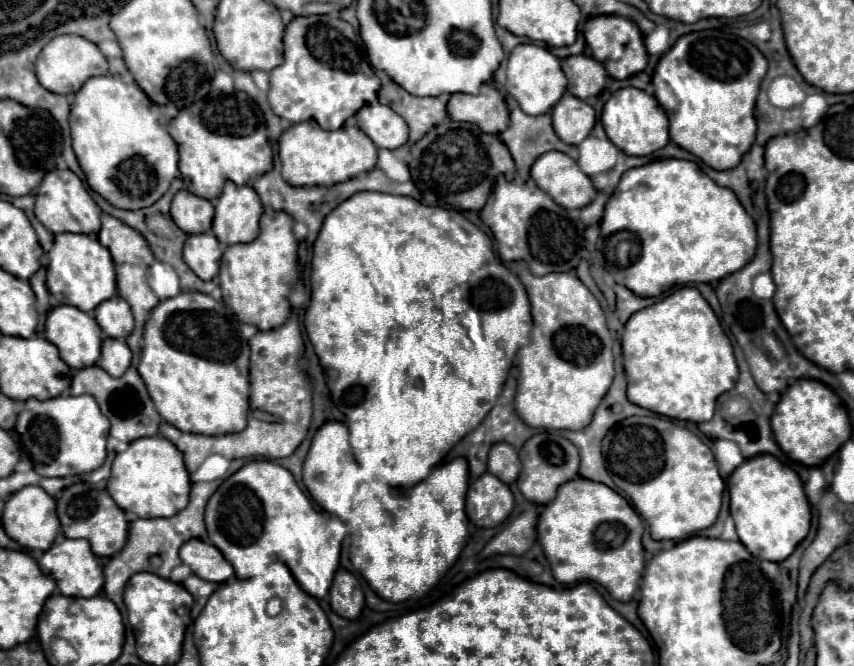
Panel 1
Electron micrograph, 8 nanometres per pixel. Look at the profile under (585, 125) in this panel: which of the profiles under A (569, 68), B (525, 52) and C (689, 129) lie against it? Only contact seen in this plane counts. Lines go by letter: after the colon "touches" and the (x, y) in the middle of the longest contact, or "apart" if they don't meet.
A: touches (577, 96)
B: touches (556, 102)
C: apart

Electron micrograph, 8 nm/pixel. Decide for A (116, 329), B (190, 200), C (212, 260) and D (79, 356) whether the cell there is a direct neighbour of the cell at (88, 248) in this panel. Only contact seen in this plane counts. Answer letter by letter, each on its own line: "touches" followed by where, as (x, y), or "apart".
A: touches (102, 301)
B: apart
C: apart
D: touches (75, 306)

